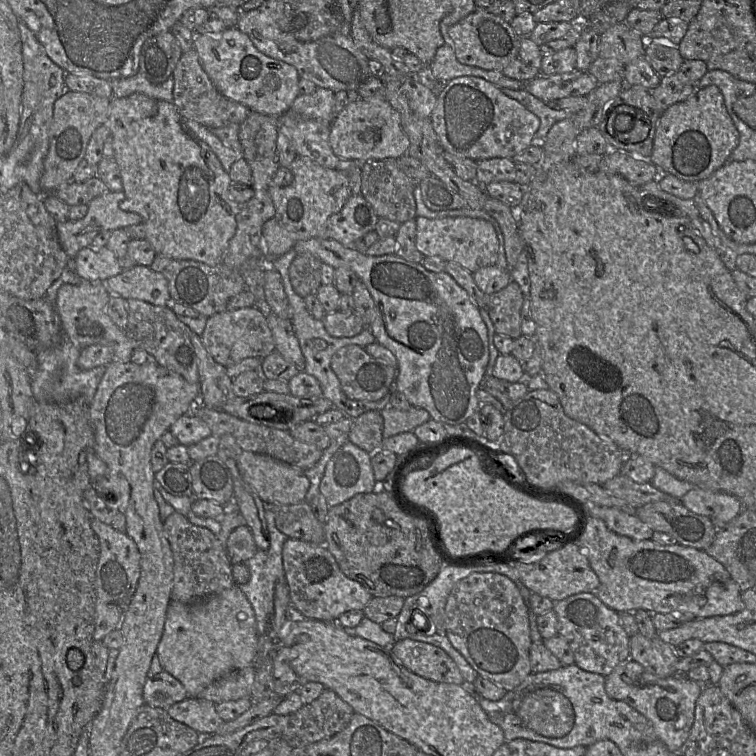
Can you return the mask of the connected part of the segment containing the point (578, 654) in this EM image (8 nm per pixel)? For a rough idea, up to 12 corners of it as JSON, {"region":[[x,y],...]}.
{"region":[[594,593],[554,602],[558,634],[582,670],[630,659],[619,614]]}

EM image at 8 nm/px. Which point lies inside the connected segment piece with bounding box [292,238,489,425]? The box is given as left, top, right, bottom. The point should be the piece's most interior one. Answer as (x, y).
(427, 320)

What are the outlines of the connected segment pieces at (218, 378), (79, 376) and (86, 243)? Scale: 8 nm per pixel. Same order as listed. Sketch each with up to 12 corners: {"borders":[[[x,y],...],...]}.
{"borders":[[[193,332],[199,401],[224,410],[237,397],[227,368]],[[62,342],[37,352],[32,391],[39,403],[92,402],[106,366],[77,365]],[[123,191],[90,201],[84,218],[56,223],[69,259],[101,232],[142,223],[119,208]]]}

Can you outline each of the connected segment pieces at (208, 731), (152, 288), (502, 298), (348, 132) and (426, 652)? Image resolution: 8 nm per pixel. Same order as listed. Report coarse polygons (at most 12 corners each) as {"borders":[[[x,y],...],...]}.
{"borders":[[[190,698],[168,714],[202,736],[225,722],[215,703]],[[136,265],[103,281],[112,296],[169,306],[165,276]],[[512,281],[487,295],[496,333],[521,333],[523,293]],[[361,97],[331,122],[342,159],[397,159],[410,141],[385,98]],[[407,638],[390,652],[422,678],[464,682],[440,647]]]}

